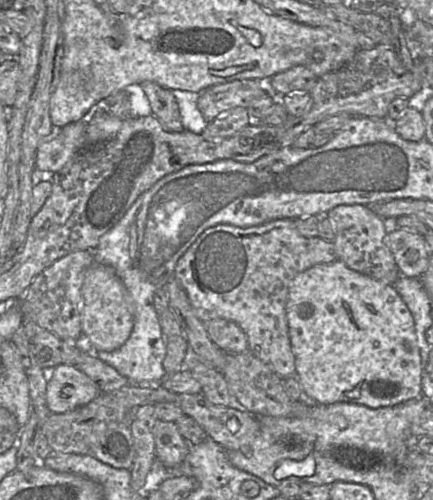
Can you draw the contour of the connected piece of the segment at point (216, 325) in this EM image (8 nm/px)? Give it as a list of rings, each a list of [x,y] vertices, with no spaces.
[[[212,319],[206,323],[206,329],[213,343],[224,352],[239,354],[248,350],[247,337],[235,322]]]

